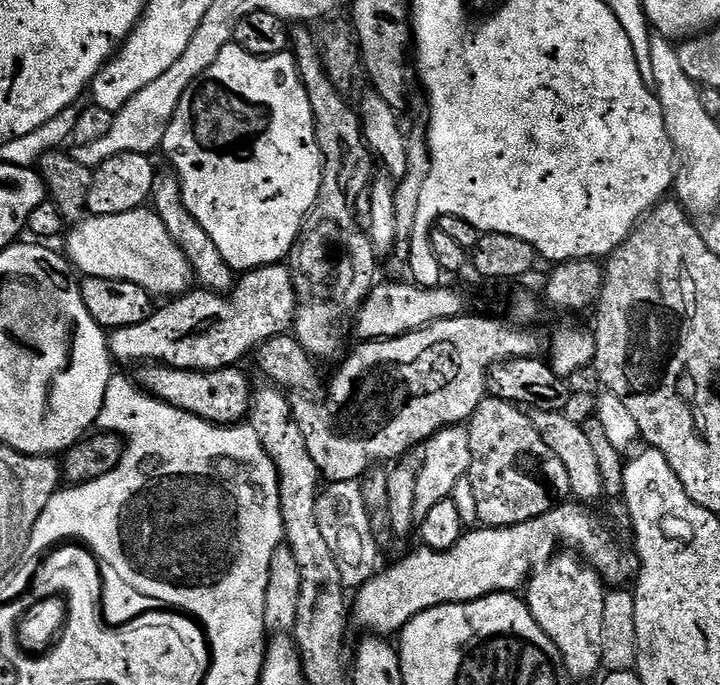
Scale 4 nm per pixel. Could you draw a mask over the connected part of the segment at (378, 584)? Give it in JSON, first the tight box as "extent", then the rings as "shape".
{"extent":[354,502,634,638],"shape":[[[565,502],[530,522],[522,522],[509,528],[476,526],[465,531],[460,541],[450,550],[436,552],[433,548],[417,547],[417,552],[410,553],[405,560],[390,565],[386,570],[384,568],[377,571],[375,576],[358,589],[354,596],[355,623],[357,620],[362,627],[369,628],[369,633],[388,638],[391,637],[391,632],[399,633],[415,616],[431,608],[443,604],[465,604],[471,600],[481,600],[483,596],[493,596],[495,592],[519,593],[527,585],[537,565],[549,554],[555,553],[558,546],[578,550],[579,555],[591,564],[609,585],[620,586],[624,584],[623,580],[631,581],[634,576],[633,553],[616,548],[615,542],[608,537],[607,530],[600,525],[599,518],[591,516],[584,508],[587,507],[580,502]]]}

